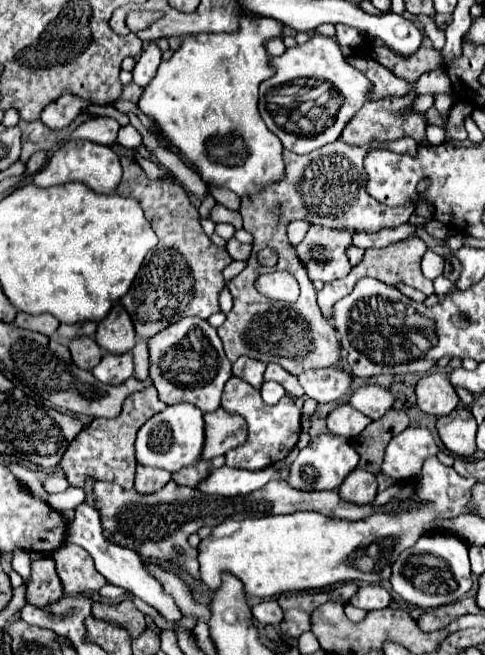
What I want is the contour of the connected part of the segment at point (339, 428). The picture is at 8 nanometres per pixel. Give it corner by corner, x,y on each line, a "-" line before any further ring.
340,404
336,406
328,416
326,416
326,426
328,432
336,434
336,436
344,436
344,438
354,438
356,434
360,434
372,420
368,416
364,416
362,412
356,412
354,408
350,408
348,404

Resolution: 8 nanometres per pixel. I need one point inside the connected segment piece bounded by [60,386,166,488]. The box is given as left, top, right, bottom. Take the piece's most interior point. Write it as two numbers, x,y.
104,451

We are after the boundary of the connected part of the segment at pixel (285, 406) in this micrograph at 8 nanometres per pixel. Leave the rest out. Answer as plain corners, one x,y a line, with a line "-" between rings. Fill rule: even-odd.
232,376
222,394
222,406
228,412
242,414
248,422
248,438
242,446
226,452
226,466
242,468
242,470
262,470
268,468
288,456
288,452
296,446
301,433
301,409
296,408
292,396
284,396
278,404
268,406
262,402
260,392
250,386
246,380

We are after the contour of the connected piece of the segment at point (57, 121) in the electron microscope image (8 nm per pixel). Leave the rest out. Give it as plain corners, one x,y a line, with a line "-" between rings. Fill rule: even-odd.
66,94
66,96
60,96
58,100
54,100
52,104
48,104
40,118
52,132
58,132
68,128
74,122
74,118
80,114
80,110
86,106
88,106
86,100

